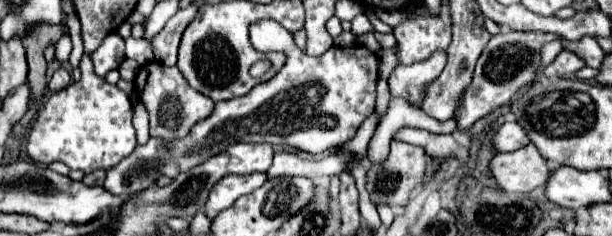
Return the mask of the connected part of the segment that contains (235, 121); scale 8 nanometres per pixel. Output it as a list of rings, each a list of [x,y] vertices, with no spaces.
[[[256,21],[250,27],[250,43],[256,51],[282,51],[286,53],[286,65],[268,81],[256,85],[248,95],[216,103],[214,113],[196,123],[192,131],[172,145],[164,145],[160,139],[150,139],[144,147],[136,147],[116,167],[108,169],[104,189],[112,195],[132,195],[150,187],[158,175],[176,177],[180,171],[188,171],[208,157],[226,151],[228,145],[238,141],[272,143],[320,155],[332,145],[350,141],[360,123],[372,113],[376,101],[378,81],[378,57],[362,45],[354,47],[330,47],[322,57],[308,57],[296,45],[292,35],[276,21]]]

